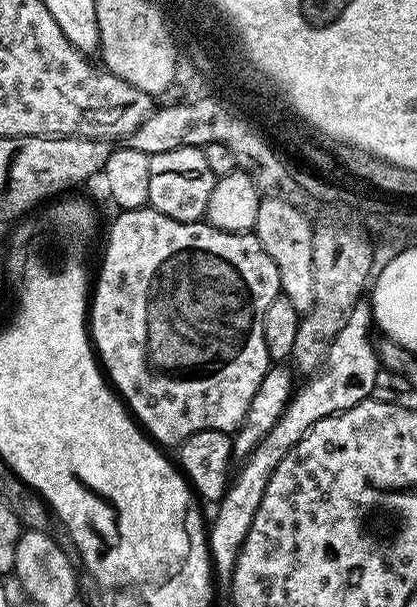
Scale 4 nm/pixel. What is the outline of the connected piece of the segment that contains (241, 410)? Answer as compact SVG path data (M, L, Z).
M151 207L126 209L117 212L115 215L117 217L113 219L112 226L108 229L108 246L104 249L104 262L100 265L100 278L98 278L97 281L95 278L94 292L90 297L90 337L94 342L94 349L98 354L99 364L106 374L107 380L114 386L115 392L126 402L127 408L134 414L135 420L146 430L147 436L151 438L153 442L159 443L161 446L172 445L172 447L179 447L186 439L190 439L190 435L194 435L198 431L206 431L207 429L217 429L223 433L231 434L233 431L239 429L243 423L247 408L250 407L251 399L254 398L254 393L258 389L258 385L262 383L263 376L266 375L270 368L268 352L266 351L266 339L262 335L262 319L266 319L266 307L270 307L272 300L281 296L278 267L274 267L274 259L270 259L270 255L266 255L262 243L258 243L255 232L231 233L230 231L222 231L221 229L214 228L213 225L209 225L207 220L204 219L199 221L170 219L166 215L159 213L157 209Z

